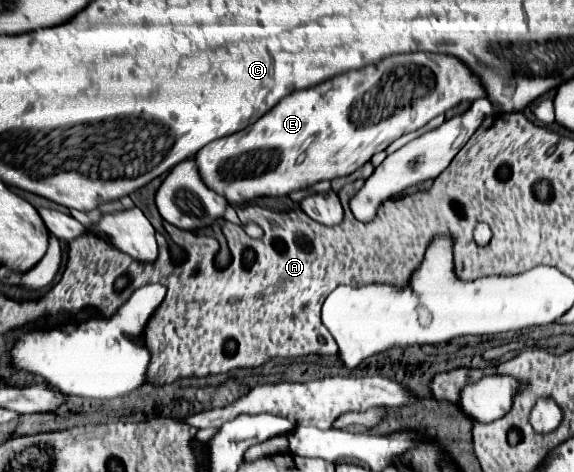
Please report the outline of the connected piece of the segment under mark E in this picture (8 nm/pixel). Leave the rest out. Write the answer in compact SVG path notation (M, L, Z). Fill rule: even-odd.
M394 54L360 70L336 76L322 86L302 90L286 96L270 114L264 114L254 126L230 136L210 142L194 156L204 184L230 204L242 204L260 196L286 196L294 190L308 188L320 180L334 180L352 174L366 164L376 152L384 150L396 138L422 128L426 122L458 106L460 102L474 102L486 96L480 78L460 60L446 54Z

